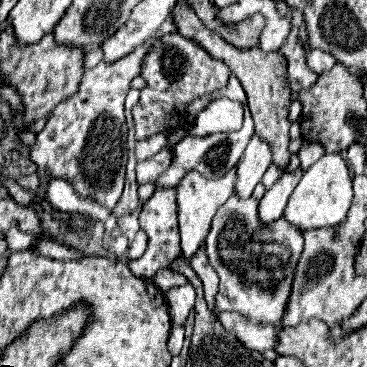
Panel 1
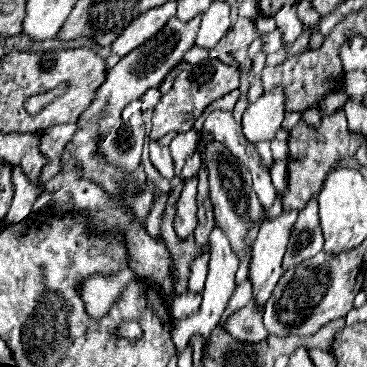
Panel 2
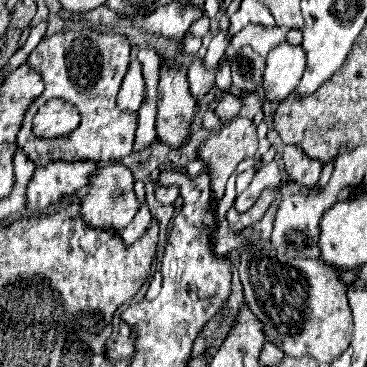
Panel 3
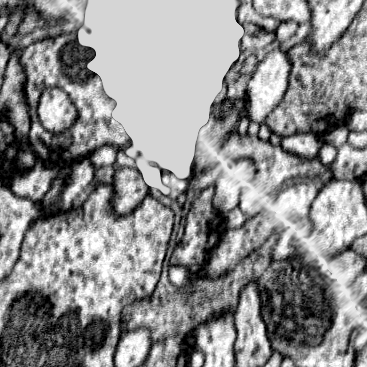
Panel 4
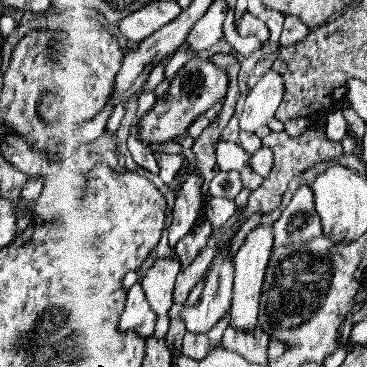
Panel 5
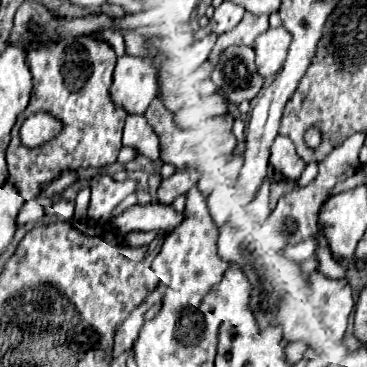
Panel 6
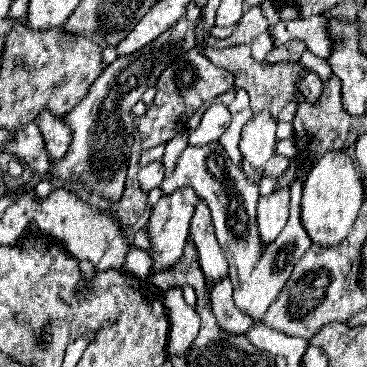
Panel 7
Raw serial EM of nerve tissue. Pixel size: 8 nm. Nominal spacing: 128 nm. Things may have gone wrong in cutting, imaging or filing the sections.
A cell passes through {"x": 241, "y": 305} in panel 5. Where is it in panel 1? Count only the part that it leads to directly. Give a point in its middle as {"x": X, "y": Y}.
{"x": 275, "y": 201}

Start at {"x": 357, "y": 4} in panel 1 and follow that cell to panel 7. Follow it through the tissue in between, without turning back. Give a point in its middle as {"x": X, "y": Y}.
{"x": 363, "y": 79}

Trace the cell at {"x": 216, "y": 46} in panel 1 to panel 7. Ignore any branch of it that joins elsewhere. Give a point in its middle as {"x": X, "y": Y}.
{"x": 272, "y": 86}

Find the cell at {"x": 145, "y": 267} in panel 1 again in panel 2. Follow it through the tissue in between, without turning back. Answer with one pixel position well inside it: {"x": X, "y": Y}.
{"x": 186, "y": 219}

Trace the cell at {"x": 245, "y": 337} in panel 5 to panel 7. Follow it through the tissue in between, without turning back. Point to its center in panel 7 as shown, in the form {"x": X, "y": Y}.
{"x": 231, "y": 319}

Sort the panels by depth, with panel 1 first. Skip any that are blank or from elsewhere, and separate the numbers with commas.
1, 7, 2, 5, 4, 3, 6

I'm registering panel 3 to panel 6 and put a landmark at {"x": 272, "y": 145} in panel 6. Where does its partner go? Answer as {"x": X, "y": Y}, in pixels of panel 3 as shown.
{"x": 287, "y": 157}

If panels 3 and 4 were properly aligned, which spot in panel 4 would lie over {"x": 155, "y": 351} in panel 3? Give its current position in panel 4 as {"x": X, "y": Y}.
{"x": 155, "y": 357}

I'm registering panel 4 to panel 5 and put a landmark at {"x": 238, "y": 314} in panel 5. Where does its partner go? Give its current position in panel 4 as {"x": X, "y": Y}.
{"x": 243, "y": 330}

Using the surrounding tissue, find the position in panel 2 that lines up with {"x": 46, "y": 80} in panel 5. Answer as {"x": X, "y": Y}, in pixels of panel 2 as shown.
{"x": 29, "y": 88}

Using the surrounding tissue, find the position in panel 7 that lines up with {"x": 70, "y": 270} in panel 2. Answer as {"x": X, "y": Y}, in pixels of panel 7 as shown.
{"x": 66, "y": 279}

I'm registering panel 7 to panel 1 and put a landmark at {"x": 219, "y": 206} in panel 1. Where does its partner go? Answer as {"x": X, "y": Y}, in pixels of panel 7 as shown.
{"x": 225, "y": 203}

